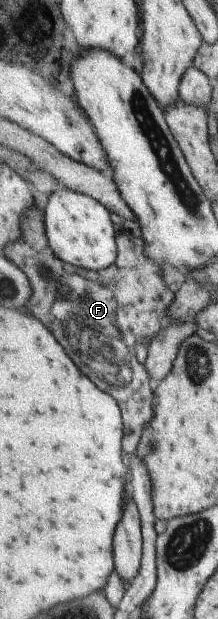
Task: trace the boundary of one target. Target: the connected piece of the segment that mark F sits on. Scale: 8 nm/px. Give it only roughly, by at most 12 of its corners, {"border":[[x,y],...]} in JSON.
{"border":[[45,210],[22,216],[41,320],[118,401],[124,452],[154,420],[139,344],[176,294],[139,232],[96,272],[53,253]]}

